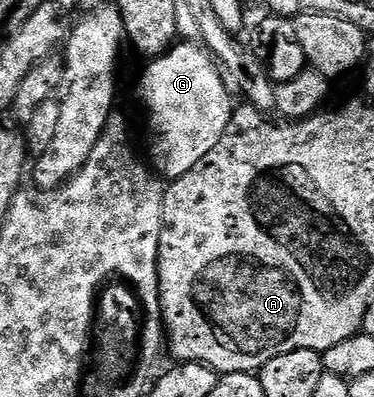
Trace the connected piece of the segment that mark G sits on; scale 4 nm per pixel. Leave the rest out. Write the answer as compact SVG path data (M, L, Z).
M176 44L163 56L154 58L143 73L143 101L147 104L147 125L151 128L147 133L147 149L151 152L149 165L163 179L174 179L185 175L185 171L193 171L193 167L213 151L233 112L231 97L223 86L225 77L220 66L206 48L195 45Z

